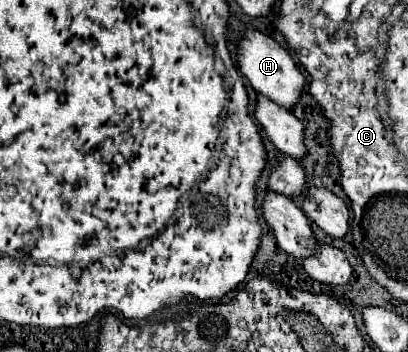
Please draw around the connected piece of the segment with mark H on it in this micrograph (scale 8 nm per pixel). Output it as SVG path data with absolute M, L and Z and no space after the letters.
M250 29L250 31L246 31L244 39L240 39L240 43L238 43L238 63L240 63L242 75L250 81L250 85L260 95L268 97L270 101L274 101L276 105L280 105L288 111L294 109L294 105L298 103L298 99L306 87L306 77L282 45L278 45L272 37Z

